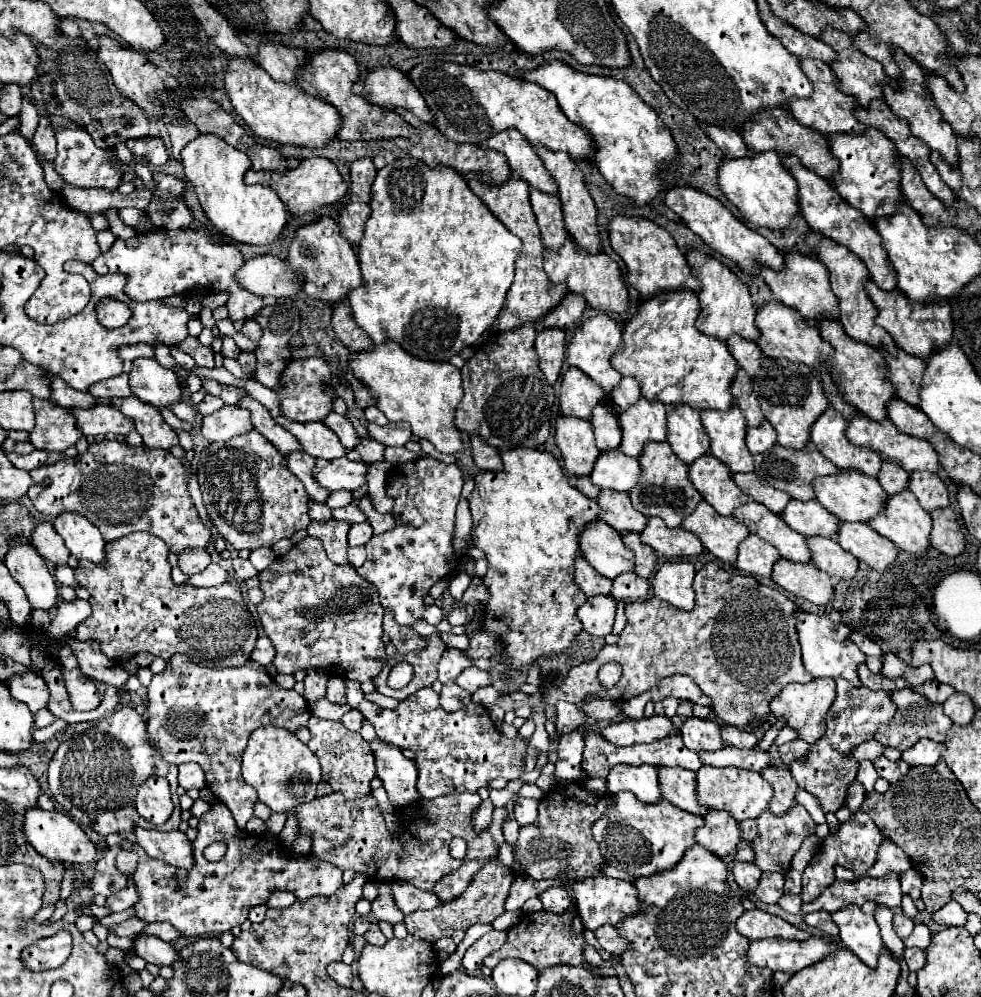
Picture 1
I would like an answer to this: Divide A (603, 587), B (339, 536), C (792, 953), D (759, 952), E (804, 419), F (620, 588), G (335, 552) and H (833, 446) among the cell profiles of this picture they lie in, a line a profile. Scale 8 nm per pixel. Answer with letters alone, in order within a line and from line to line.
A
B G
C D
E
F
H

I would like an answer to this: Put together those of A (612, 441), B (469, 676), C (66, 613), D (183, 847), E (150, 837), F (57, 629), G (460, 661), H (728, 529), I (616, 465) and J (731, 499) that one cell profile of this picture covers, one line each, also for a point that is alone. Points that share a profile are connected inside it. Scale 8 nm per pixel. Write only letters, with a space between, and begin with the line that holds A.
A
B
C F
D E
G
H
I
J

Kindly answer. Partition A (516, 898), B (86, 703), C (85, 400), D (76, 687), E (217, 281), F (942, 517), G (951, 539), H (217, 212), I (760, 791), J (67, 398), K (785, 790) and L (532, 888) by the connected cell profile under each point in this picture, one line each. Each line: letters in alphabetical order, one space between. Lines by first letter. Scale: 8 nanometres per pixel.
A L
B D
C J
E
F G
H
I
K

